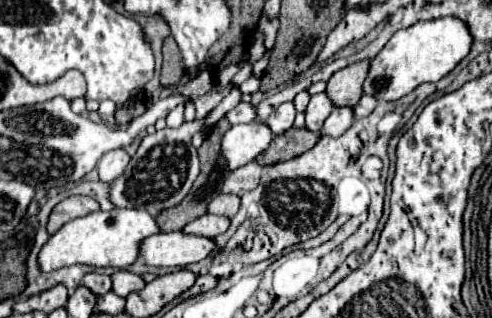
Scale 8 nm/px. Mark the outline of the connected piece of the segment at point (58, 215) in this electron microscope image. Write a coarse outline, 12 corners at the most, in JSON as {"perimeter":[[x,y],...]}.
{"perimeter":[[70,196],[54,206],[48,234],[72,218],[96,212],[90,196]]}

